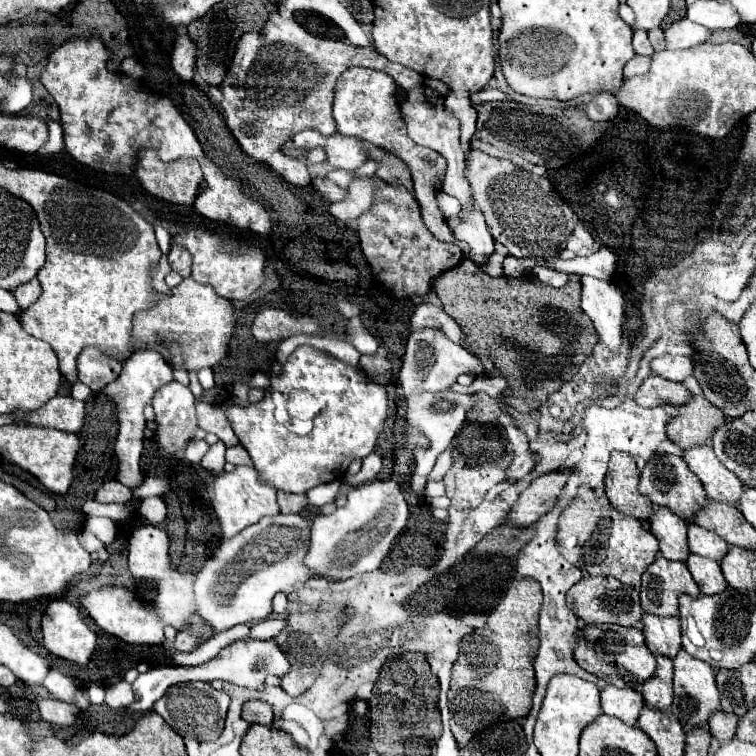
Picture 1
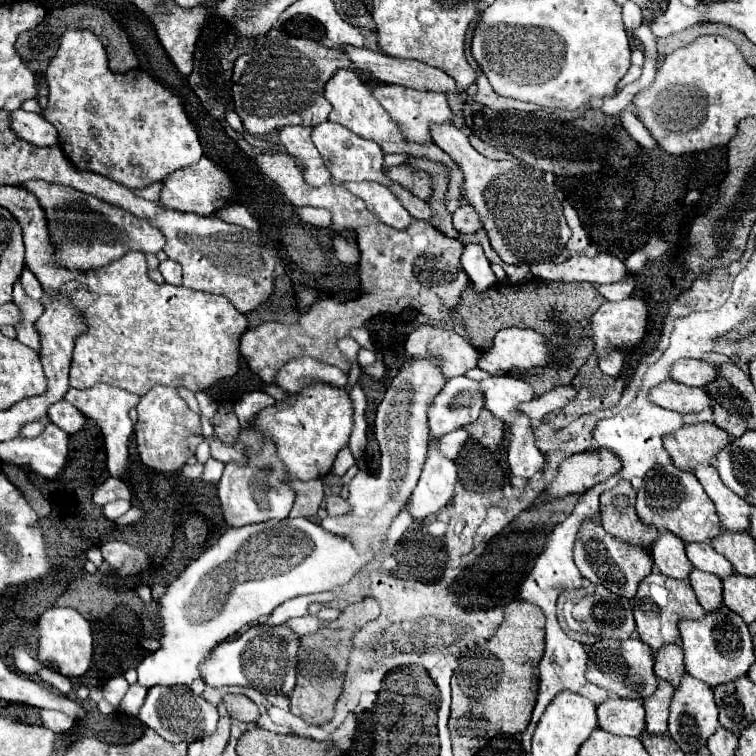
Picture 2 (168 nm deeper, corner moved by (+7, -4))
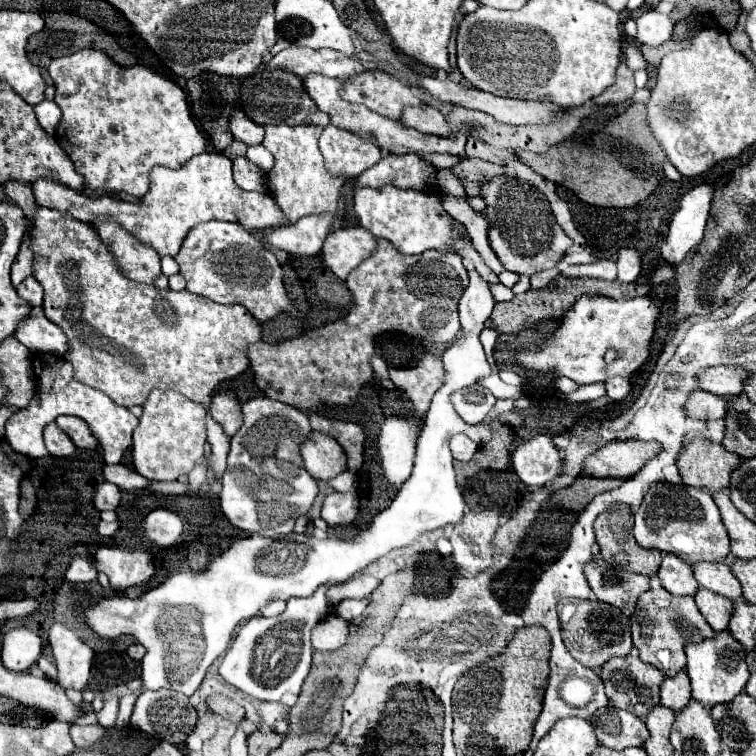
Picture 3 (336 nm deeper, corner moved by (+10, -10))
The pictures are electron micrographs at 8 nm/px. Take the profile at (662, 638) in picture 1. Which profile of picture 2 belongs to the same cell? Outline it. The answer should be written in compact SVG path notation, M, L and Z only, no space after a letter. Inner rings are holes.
M667 644L667 648L661 648L657 652L655 674L675 688L679 686L685 674L685 664L683 664L683 650L677 644Z

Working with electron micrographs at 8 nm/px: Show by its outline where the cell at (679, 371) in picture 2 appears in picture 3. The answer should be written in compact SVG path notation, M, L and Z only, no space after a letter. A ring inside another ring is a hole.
M712 366L696 376L698 388L712 392L716 396L736 396L742 392L742 382L746 380L742 366Z

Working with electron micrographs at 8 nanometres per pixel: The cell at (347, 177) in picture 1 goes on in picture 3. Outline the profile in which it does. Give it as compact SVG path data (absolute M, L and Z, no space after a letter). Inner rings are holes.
M384 186L384 188L360 188L354 194L354 212L356 218L360 222L362 228L366 228L368 232L372 232L376 238L386 238L390 240L402 254L422 254L424 250L430 248L438 248L438 250L452 250L450 242L456 238L466 238L468 236L460 236L458 230L452 228L452 218L448 214L442 212L442 204L440 198L436 194L430 192L416 192L416 190L400 190L394 186Z

